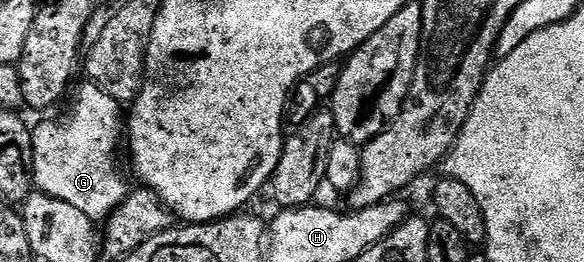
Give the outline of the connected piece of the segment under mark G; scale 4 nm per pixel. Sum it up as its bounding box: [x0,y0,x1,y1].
[32,81,130,221]

